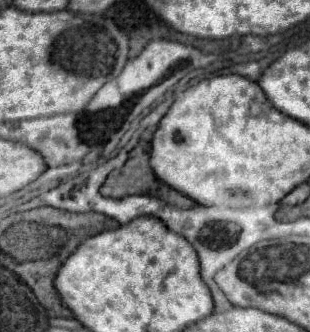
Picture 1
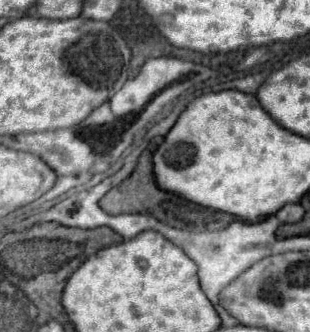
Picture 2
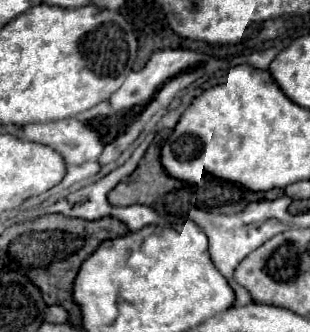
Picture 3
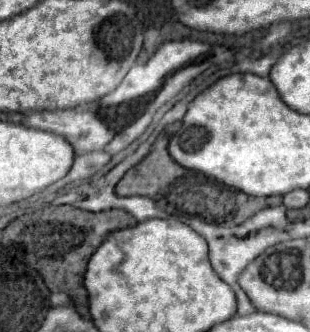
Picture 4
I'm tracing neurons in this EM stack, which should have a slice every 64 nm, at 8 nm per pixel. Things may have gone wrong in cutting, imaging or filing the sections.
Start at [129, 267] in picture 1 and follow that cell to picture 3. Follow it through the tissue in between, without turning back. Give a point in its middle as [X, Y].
[146, 294]

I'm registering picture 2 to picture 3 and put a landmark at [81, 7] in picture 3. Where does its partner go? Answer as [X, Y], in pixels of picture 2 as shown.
[77, 15]

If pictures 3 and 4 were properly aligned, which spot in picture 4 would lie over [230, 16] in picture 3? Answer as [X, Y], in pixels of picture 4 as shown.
[233, 8]

